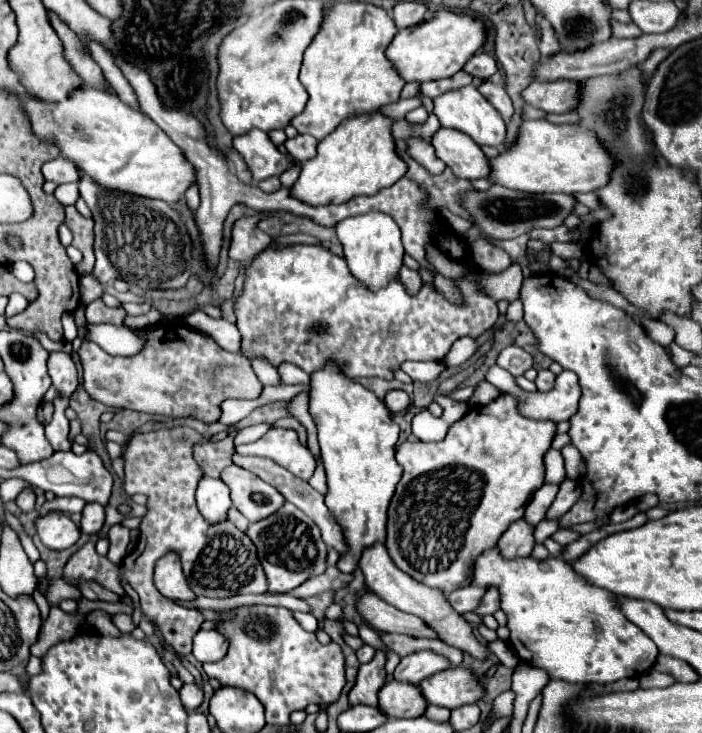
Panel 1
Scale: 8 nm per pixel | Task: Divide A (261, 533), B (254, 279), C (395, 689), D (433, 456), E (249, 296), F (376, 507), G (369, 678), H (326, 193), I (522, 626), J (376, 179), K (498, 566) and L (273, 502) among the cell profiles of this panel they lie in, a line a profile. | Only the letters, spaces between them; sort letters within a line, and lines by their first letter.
A
B E
C
D
F
G
H J
I K
L

